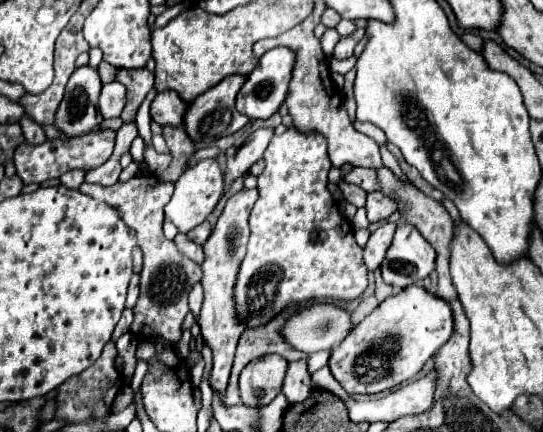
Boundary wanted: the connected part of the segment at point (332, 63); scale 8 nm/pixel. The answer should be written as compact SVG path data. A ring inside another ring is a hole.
M331 56L331 58L327 58L327 66L329 66L331 72L337 72L337 74L343 74L343 76L345 76L345 74L355 66L355 56L345 58L345 60L335 60L335 58Z

